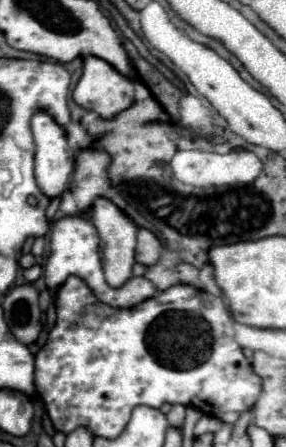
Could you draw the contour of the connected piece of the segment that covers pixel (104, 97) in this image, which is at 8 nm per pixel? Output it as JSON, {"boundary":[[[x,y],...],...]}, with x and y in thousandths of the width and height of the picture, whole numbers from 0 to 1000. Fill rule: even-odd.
{"boundary":[[[297,128],[290,168],[283,168],[269,195],[255,199],[255,226],[290,244],[332,248],[353,266],[395,266],[402,257],[416,257],[423,248],[451,244],[472,230],[465,195],[472,195],[465,181],[451,181],[416,159],[402,159],[374,136],[346,132],[346,128]]]}

